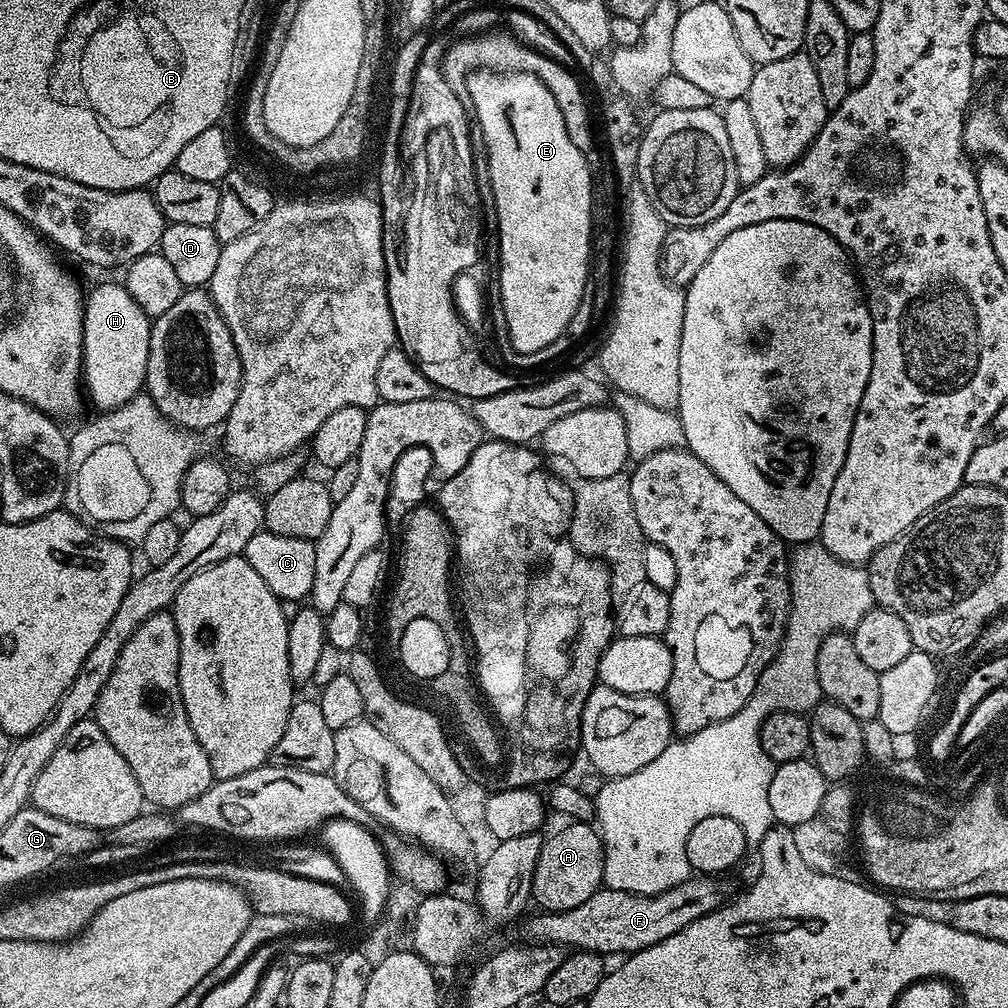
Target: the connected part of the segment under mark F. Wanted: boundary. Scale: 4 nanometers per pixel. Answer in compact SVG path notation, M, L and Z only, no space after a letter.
M690 878L657 896L639 896L602 886L582 906L574 906L574 910L541 911L540 916L530 917L524 924L523 939L533 944L559 944L565 950L582 952L641 952L720 907L720 888L712 880L715 879Z

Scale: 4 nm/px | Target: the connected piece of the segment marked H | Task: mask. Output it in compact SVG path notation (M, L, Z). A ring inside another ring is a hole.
M123 283L100 284L91 293L87 293L84 301L84 359L82 361L82 388L92 399L96 410L111 410L133 400L141 395L145 387L144 375L148 373L148 355L150 354L150 334L152 333L152 320L130 298Z

